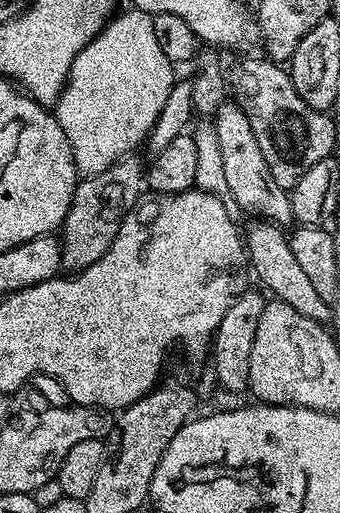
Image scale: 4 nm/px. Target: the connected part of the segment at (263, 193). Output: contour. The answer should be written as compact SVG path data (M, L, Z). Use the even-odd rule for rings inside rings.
M225 100L216 109L214 127L218 136L219 151L222 152L227 197L233 198L246 213L252 214L248 216L275 222L281 228L287 227L287 222L293 221L289 191L283 190L274 180L274 176L270 176L270 164L266 164L266 156L262 156L262 148L258 148L254 128L250 128L250 120L246 120L246 112L242 112L242 108L234 100Z

